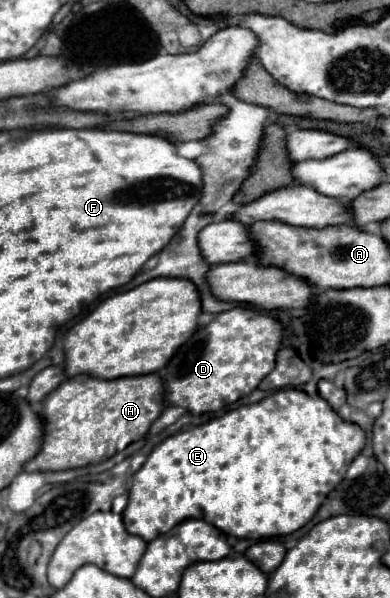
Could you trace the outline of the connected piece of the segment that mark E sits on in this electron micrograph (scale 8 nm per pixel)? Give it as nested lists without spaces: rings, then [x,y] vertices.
[[[292,387],[290,389],[278,389],[276,393],[264,397],[258,403],[242,405],[242,407],[238,407],[234,411],[224,413],[222,417],[216,417],[216,419],[208,421],[208,423],[190,427],[190,429],[186,429],[182,433],[176,433],[176,435],[168,437],[158,447],[154,447],[154,451],[148,455],[146,463],[140,467],[140,471],[132,479],[132,487],[130,487],[130,493],[128,493],[128,505],[126,505],[124,513],[122,513],[124,527],[128,529],[128,533],[138,535],[144,541],[152,541],[152,539],[168,533],[168,529],[172,529],[174,525],[178,525],[184,519],[208,521],[210,525],[216,525],[220,531],[224,531],[228,535],[234,535],[234,537],[240,537],[240,539],[258,541],[258,539],[272,539],[272,537],[288,535],[288,533],[304,527],[314,517],[314,513],[318,511],[318,507],[326,499],[326,495],[344,479],[348,465],[354,461],[356,455],[360,455],[364,443],[366,443],[366,433],[356,423],[348,423],[348,421],[340,419],[338,413],[332,411],[332,407],[322,397],[310,397],[304,391],[292,389]]]

